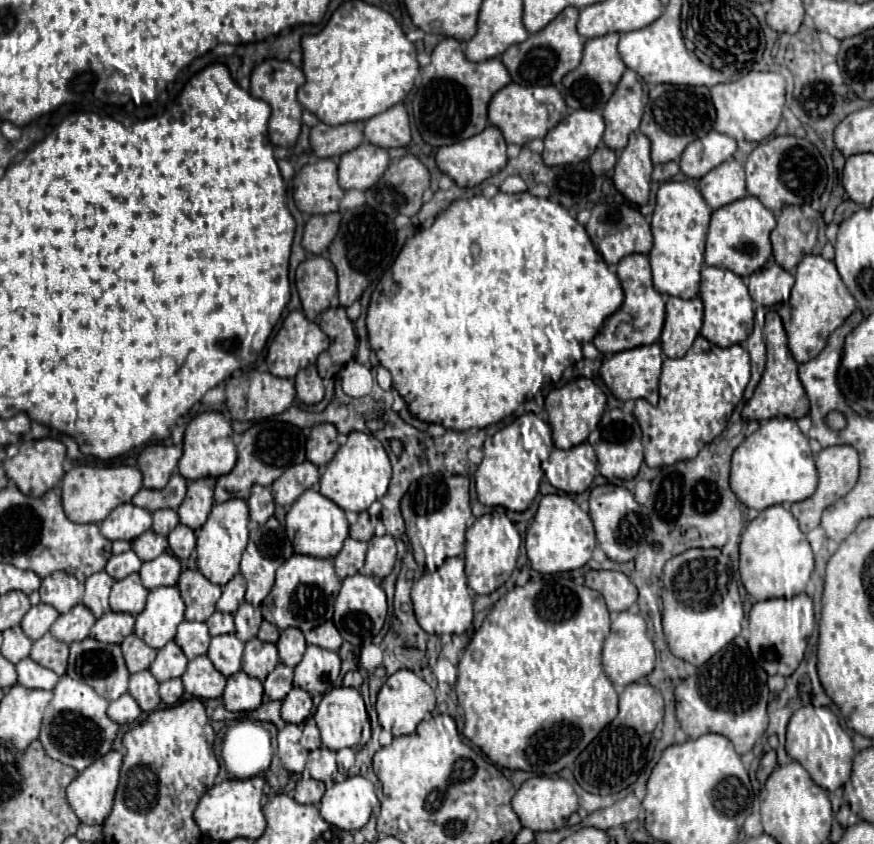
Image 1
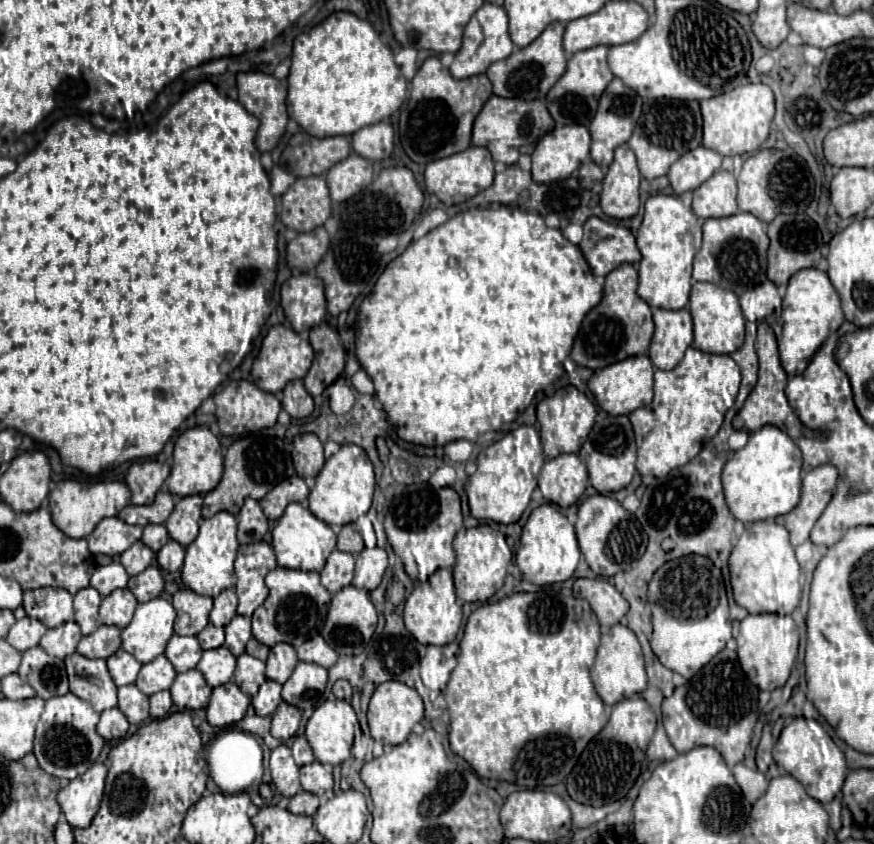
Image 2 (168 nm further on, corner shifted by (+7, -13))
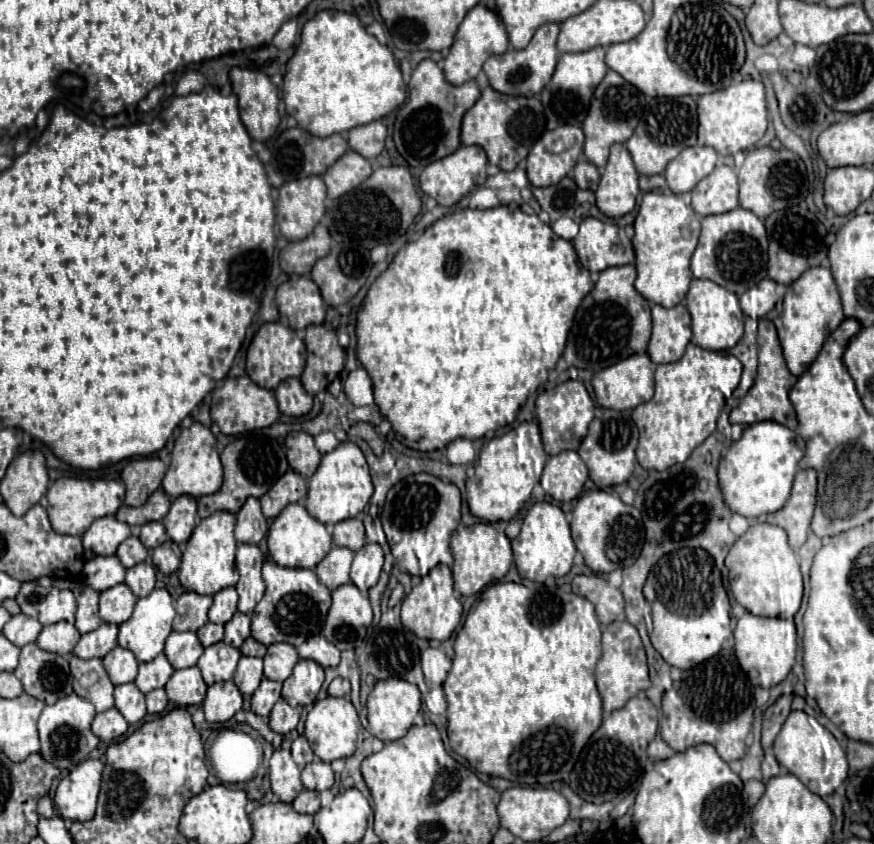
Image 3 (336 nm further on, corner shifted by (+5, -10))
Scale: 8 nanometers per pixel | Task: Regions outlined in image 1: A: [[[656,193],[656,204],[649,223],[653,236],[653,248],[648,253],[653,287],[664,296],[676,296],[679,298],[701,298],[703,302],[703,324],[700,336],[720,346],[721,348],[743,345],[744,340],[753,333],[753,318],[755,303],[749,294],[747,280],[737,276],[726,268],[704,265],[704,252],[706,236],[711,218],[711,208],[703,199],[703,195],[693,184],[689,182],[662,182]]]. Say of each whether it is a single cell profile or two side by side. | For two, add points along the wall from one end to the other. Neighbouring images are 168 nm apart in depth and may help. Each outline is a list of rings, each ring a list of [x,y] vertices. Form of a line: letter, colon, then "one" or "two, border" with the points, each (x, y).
A: two, border (703, 264), (699, 272), (698, 296)

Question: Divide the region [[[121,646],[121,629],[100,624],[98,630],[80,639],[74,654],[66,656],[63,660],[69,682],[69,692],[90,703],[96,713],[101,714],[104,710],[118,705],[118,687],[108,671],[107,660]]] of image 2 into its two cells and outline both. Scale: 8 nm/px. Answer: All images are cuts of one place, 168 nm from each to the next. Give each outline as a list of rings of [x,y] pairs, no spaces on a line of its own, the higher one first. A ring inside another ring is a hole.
[[[100,624],[98,630],[80,639],[76,652],[88,659],[108,660],[122,646],[121,629]]]
[[[75,652],[63,661],[69,692],[90,703],[99,714],[118,705],[118,687],[108,671],[107,660],[88,659]]]

